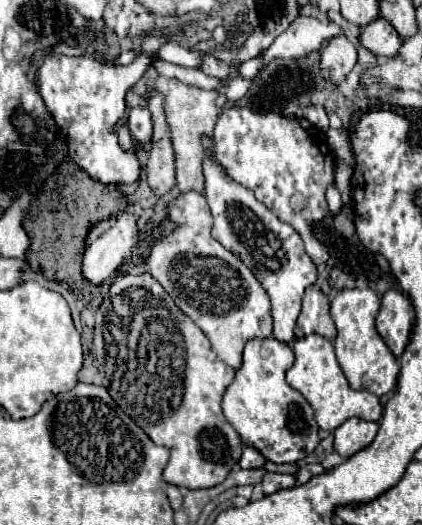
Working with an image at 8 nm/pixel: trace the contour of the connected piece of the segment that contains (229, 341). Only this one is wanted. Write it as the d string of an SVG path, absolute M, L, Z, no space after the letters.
M188 192L178 198L197 198L197 203L187 204L183 208L177 206L177 213L167 213L168 218L178 224L178 228L172 234L168 234L162 242L152 246L152 252L146 260L148 272L154 276L156 282L162 284L162 288L170 294L170 298L176 302L176 306L202 328L202 332L208 336L216 356L230 368L238 370L244 344L252 338L272 336L270 298L268 298L266 290L262 288L262 284L254 278L254 274L242 264L242 260L238 256L234 256L232 252L228 252L220 242L216 242L210 236L210 224L212 224L210 210L206 208L206 205L198 205L198 198L204 198L204 196L196 194L196 192Z

